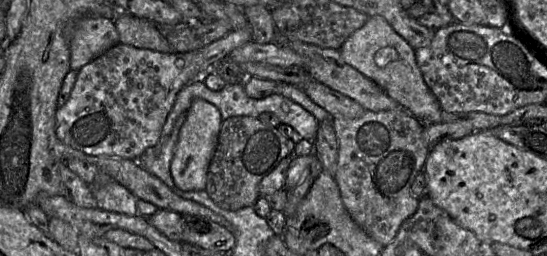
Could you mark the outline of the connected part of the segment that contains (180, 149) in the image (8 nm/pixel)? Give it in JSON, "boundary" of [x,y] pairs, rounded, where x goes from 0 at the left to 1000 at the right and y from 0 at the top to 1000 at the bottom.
{"boundary":[[[360,387],[351,402],[329,500],[313,633],[313,684],[329,738],[336,746],[377,738],[380,660],[399,563],[404,484],[404,441],[395,414],[371,387]]]}

